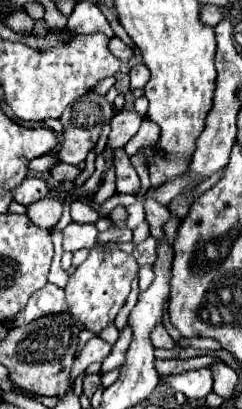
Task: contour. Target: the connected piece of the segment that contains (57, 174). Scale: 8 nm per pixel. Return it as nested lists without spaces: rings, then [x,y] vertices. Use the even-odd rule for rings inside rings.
[[[56,163],[52,169],[50,169],[50,177],[58,183],[62,181],[76,181],[76,177],[80,175],[80,169],[78,167],[72,167],[68,163]]]

